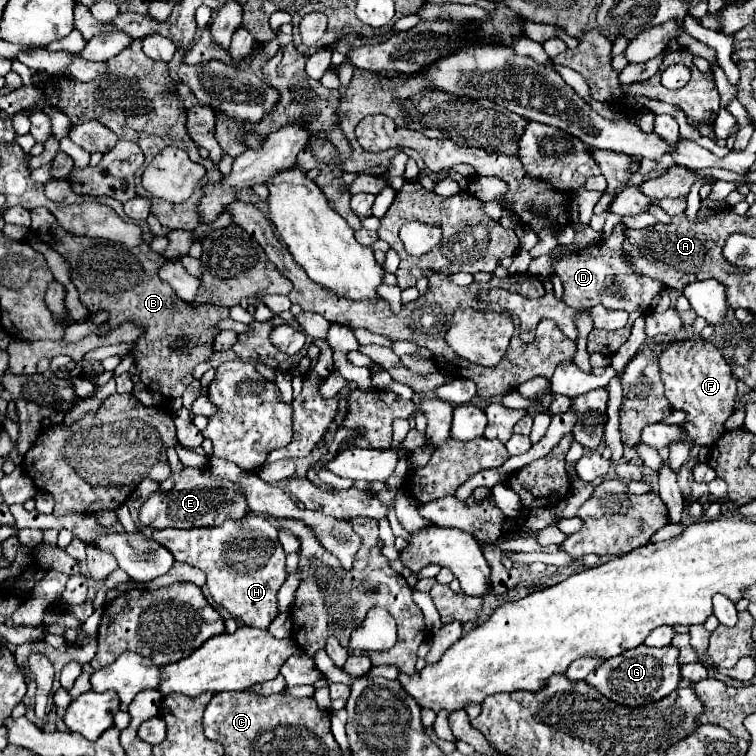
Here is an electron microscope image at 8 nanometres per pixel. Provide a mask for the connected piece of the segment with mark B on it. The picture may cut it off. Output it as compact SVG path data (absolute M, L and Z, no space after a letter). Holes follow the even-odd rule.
M45 207L31 209L31 231L67 259L67 263L71 265L71 281L79 291L81 303L91 313L105 309L111 313L113 319L117 319L117 325L131 319L139 321L145 327L145 333L135 341L135 349L131 351L137 357L141 381L147 385L149 391L161 393L171 399L181 397L191 383L191 373L195 365L213 355L213 337L217 335L215 325L221 319L229 317L229 309L213 305L193 309L189 307L189 303L181 301L173 293L173 289L157 277L157 269L165 259L149 249L147 235L143 235L143 245L137 245L133 249L103 239L73 237L57 227L55 217ZM177 337L187 337L187 345L171 349L171 341Z

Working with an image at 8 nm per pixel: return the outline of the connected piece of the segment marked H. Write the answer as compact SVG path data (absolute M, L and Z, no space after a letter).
M255 513L239 521L227 521L217 527L191 527L191 529L161 529L153 531L153 541L167 547L175 561L187 563L201 569L207 575L207 589L217 605L227 609L233 617L241 617L245 625L267 629L267 625L277 617L277 591L285 581L285 551L277 537L277 527L265 517Z

